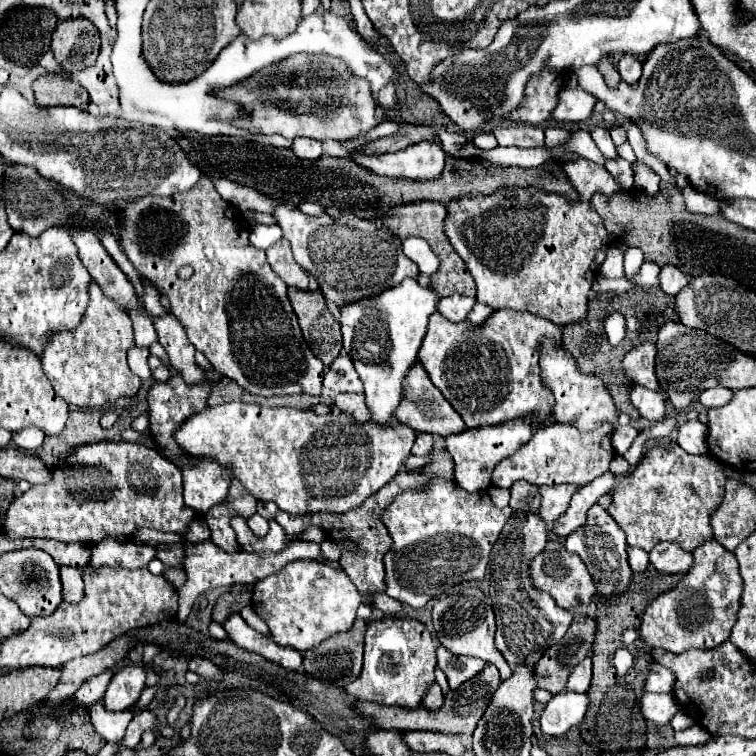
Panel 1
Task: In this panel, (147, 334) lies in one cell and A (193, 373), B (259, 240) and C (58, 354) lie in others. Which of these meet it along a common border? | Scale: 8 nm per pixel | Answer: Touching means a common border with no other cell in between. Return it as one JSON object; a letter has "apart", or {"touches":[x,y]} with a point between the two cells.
{"A":{"touches":[154,329]},"B":"apart","C":{"touches":[131,326]}}

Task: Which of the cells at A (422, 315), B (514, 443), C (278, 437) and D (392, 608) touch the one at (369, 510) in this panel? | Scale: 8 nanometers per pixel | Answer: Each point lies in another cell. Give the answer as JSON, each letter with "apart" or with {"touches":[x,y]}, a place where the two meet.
{"A":"apart","B":{"touches":[447,456]},"C":{"touches":[344,512]},"D":{"touches":[375,594]}}

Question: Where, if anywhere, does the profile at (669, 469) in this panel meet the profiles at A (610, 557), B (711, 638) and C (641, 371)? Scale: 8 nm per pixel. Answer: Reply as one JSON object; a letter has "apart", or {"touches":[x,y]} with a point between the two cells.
{"A":{"touches":[619,526]},"B":{"touches":[702,543]},"C":"apart"}

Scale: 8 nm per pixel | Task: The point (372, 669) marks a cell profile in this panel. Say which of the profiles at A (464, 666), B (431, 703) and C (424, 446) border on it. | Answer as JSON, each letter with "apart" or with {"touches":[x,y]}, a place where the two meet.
{"A":{"touches":[436,656]},"B":{"touches":[426,691]},"C":"apart"}

